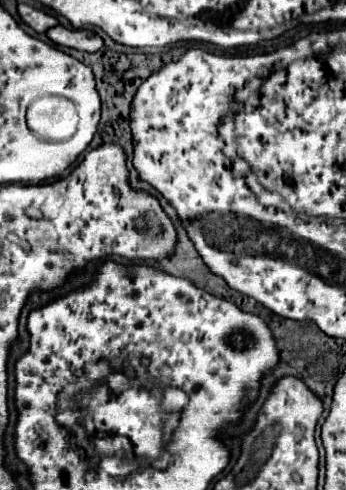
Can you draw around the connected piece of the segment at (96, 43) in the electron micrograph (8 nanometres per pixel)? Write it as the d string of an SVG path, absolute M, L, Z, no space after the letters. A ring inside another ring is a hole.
M62 25L52 27L48 33L48 39L52 39L56 45L78 49L78 51L88 51L96 53L104 47L104 41L100 35L88 31L88 29L66 29Z

